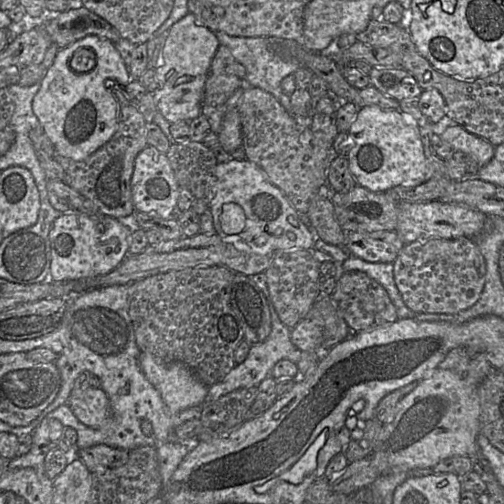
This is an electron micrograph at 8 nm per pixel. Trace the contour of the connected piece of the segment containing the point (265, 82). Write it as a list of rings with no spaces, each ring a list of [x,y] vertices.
[[[214,31],[220,45],[226,46],[235,61],[242,64],[245,68],[244,83],[246,85],[260,88],[271,95],[281,104],[281,106],[295,119],[293,114],[290,98],[285,94],[281,88],[281,81],[283,78],[300,68],[302,65],[298,62],[290,62],[281,57],[276,51],[275,44],[280,43],[276,40],[293,40],[283,38],[271,38],[271,37],[240,37],[231,36],[221,31]]]

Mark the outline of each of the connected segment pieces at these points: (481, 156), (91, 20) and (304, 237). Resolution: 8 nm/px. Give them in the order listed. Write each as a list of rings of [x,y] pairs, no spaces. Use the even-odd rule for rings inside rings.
[[[450,123],[441,134],[454,151],[461,151],[471,156],[480,166],[486,165],[494,156],[495,146],[465,130],[458,124]]]
[[[85,7],[55,14],[44,22],[43,27],[60,49],[88,35],[96,35],[113,43],[121,38],[112,25]]]
[[[231,159],[217,163],[208,209],[212,214],[216,234],[239,251],[266,255],[274,254],[278,250],[314,247],[313,235],[300,220],[298,212],[266,174],[249,160]],[[289,216],[297,218],[297,226],[289,224]]]

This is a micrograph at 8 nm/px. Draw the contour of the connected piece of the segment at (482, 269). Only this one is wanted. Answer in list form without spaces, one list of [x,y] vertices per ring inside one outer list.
[[[473,238],[417,240],[401,249],[394,265],[394,280],[404,304],[418,313],[456,314],[474,305],[485,284],[486,262]]]

